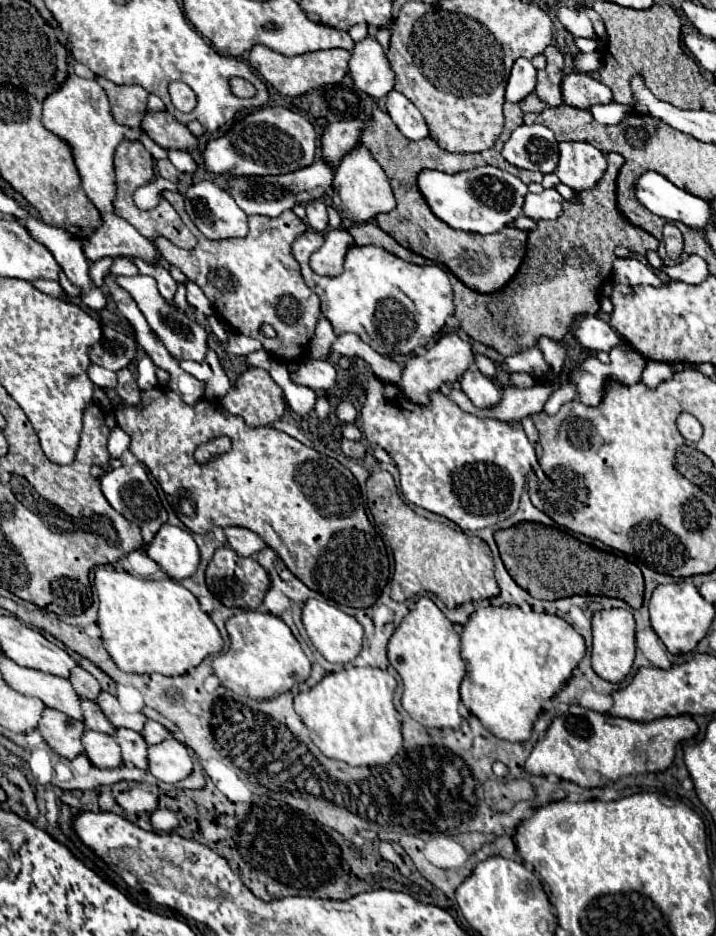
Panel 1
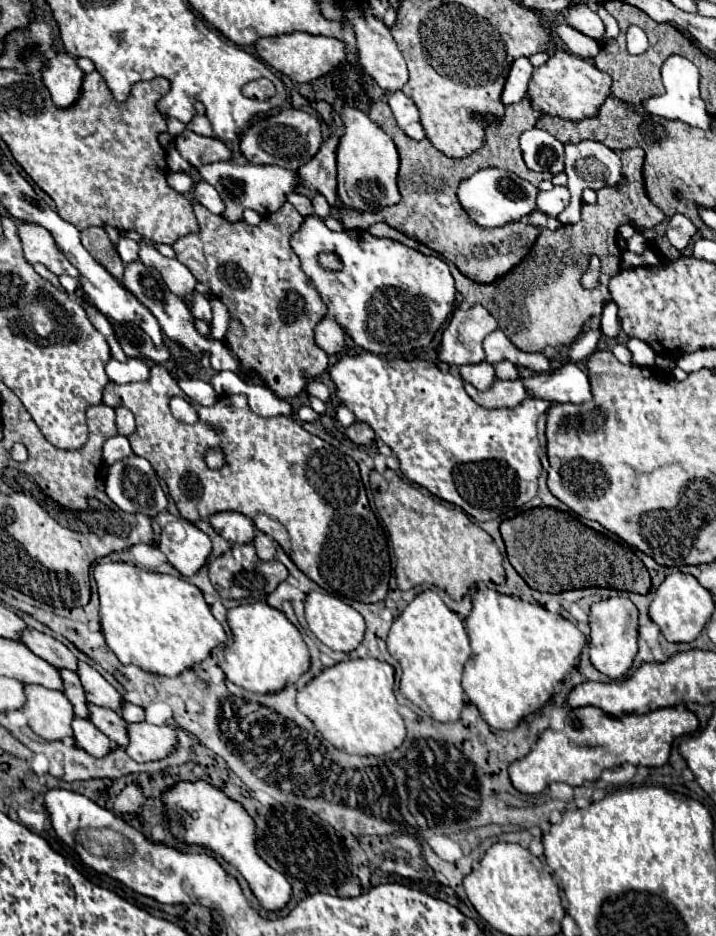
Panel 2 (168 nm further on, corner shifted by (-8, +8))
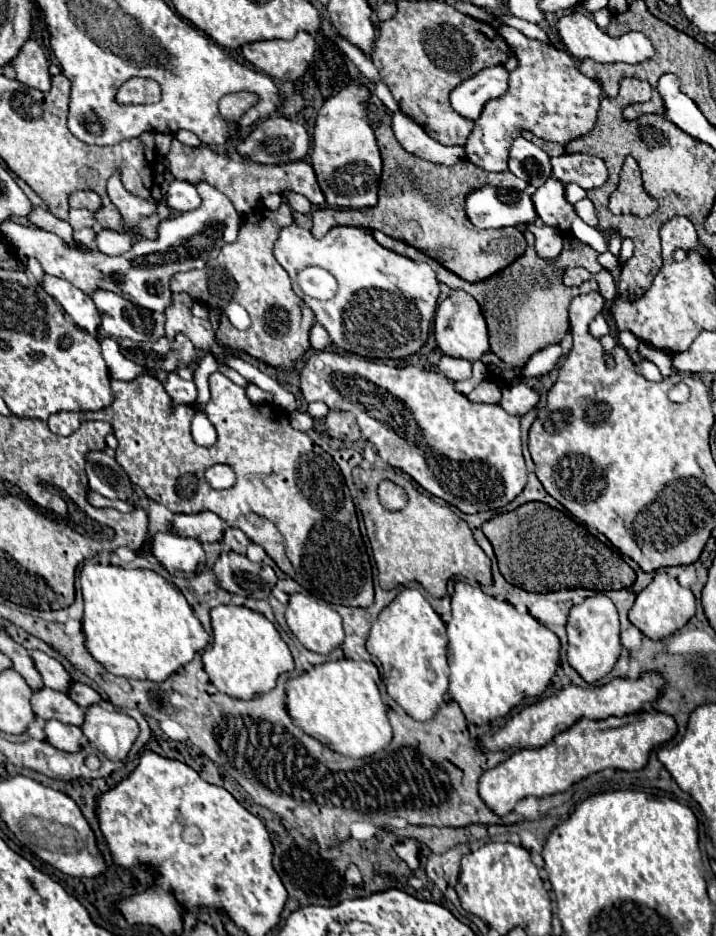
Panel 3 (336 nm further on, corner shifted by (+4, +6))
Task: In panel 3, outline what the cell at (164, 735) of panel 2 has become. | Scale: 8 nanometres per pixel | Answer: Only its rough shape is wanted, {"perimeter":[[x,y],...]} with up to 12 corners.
{"perimeter":[[100,705],[82,731],[110,761],[124,761],[140,735],[132,717]]}

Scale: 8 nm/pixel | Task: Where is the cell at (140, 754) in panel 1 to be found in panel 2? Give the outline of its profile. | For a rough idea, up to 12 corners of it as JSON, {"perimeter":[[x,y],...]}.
{"perimeter":[[88,703],[88,719],[124,747],[126,721],[108,707]]}

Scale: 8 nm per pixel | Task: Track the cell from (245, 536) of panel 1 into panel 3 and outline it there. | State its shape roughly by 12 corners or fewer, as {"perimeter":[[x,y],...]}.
{"perimeter":[[210,511],[176,515],[176,533],[220,541],[226,523]]}

